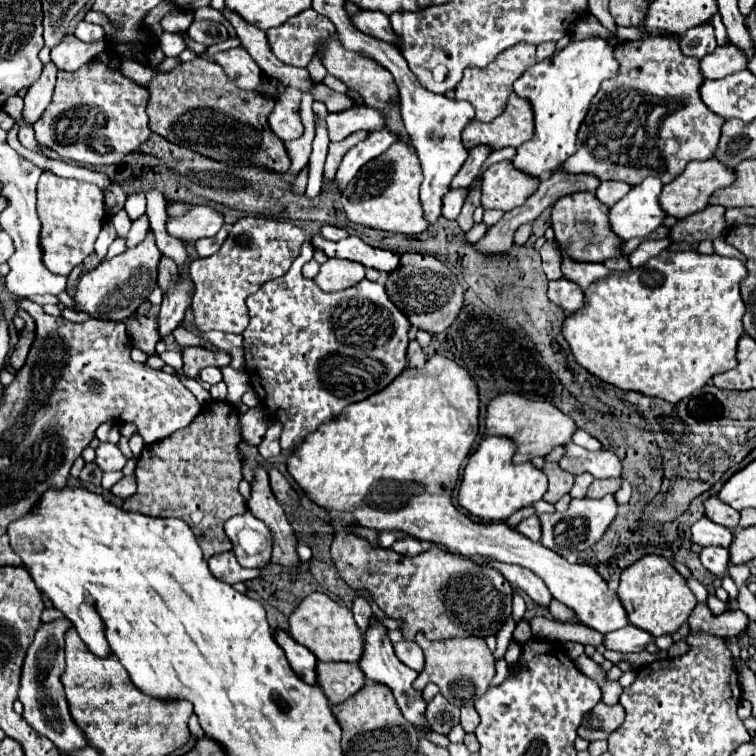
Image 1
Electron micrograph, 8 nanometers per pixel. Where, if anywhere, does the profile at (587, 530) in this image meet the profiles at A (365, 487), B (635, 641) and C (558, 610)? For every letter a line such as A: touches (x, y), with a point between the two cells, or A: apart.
A: touches (551, 550)
B: apart
C: apart

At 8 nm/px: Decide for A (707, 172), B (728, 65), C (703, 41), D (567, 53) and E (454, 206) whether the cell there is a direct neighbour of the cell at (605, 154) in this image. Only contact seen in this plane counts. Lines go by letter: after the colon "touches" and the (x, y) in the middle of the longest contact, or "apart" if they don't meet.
A: touches (685, 167)
B: touches (699, 71)
C: touches (683, 53)
D: touches (590, 104)
E: apart

